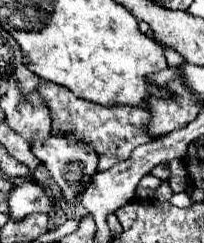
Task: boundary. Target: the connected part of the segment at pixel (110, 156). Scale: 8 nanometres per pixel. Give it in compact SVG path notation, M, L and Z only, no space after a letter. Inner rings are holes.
M42 81L38 87L38 93L50 107L52 115L52 135L54 137L66 137L70 133L76 135L80 143L86 143L88 147L94 149L98 155L98 171L106 171L112 165L124 161L130 157L130 153L142 145L152 141L146 135L146 125L150 121L150 111L146 107L130 107L130 105L98 105L92 101L86 101L82 97L76 97L70 89L54 85L50 81Z

